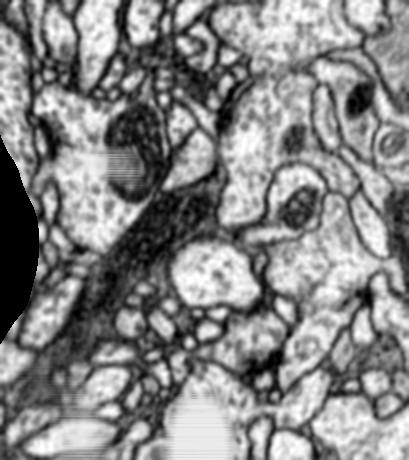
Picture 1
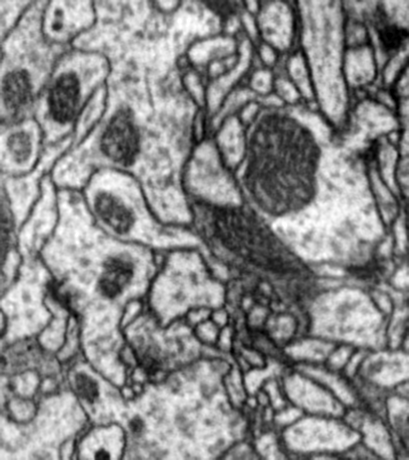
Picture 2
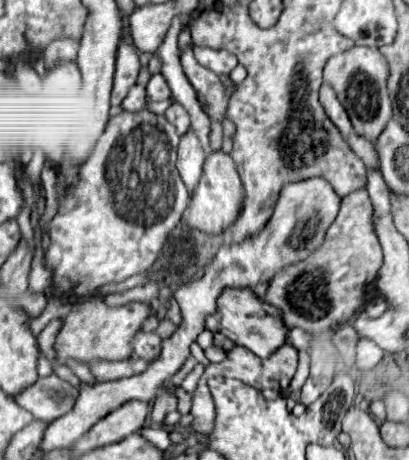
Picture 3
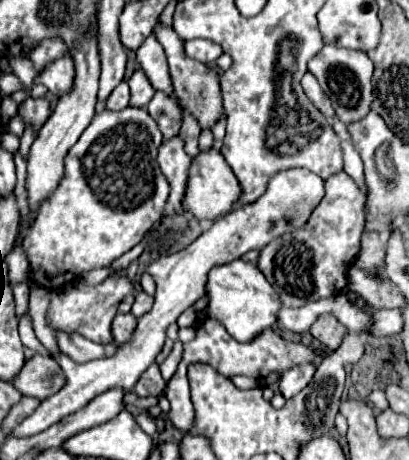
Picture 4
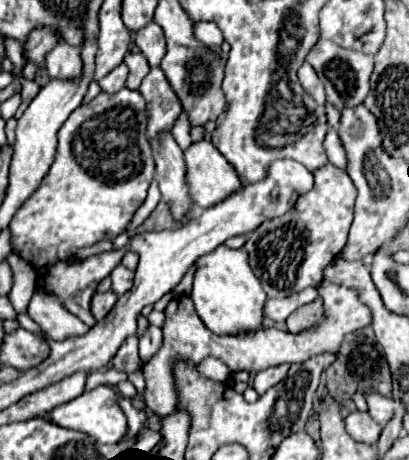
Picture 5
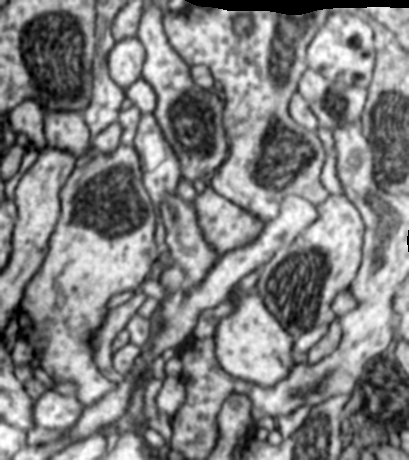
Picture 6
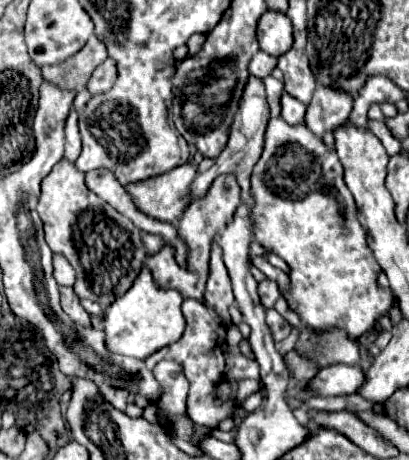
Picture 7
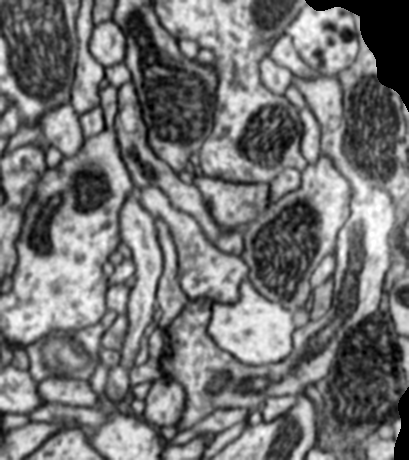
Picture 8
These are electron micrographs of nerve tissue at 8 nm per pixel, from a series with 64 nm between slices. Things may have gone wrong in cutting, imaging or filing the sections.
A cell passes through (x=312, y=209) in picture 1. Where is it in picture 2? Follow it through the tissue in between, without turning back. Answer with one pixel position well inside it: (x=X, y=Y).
(x=113, y=195)

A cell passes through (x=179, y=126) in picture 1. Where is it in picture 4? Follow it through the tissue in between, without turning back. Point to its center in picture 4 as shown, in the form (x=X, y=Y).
(x=175, y=163)

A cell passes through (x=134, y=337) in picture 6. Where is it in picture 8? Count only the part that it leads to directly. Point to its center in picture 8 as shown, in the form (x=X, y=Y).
(x=117, y=295)

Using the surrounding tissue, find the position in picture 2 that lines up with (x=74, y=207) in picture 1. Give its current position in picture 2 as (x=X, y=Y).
(x=356, y=219)

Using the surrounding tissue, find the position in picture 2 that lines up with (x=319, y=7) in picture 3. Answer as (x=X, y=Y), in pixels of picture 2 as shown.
(x=109, y=3)

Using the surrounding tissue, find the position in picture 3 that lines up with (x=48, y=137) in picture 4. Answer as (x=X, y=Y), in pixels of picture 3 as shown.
(x=65, y=151)

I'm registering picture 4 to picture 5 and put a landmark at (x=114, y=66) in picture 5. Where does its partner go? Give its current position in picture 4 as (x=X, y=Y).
(x=116, y=88)

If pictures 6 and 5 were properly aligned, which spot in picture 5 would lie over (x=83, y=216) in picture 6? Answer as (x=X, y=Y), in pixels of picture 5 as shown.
(x=79, y=158)

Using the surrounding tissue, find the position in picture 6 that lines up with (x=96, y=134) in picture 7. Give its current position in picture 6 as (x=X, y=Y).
(x=306, y=163)

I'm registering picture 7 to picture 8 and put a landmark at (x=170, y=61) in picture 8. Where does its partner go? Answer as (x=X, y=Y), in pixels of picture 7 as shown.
(x=211, y=54)

